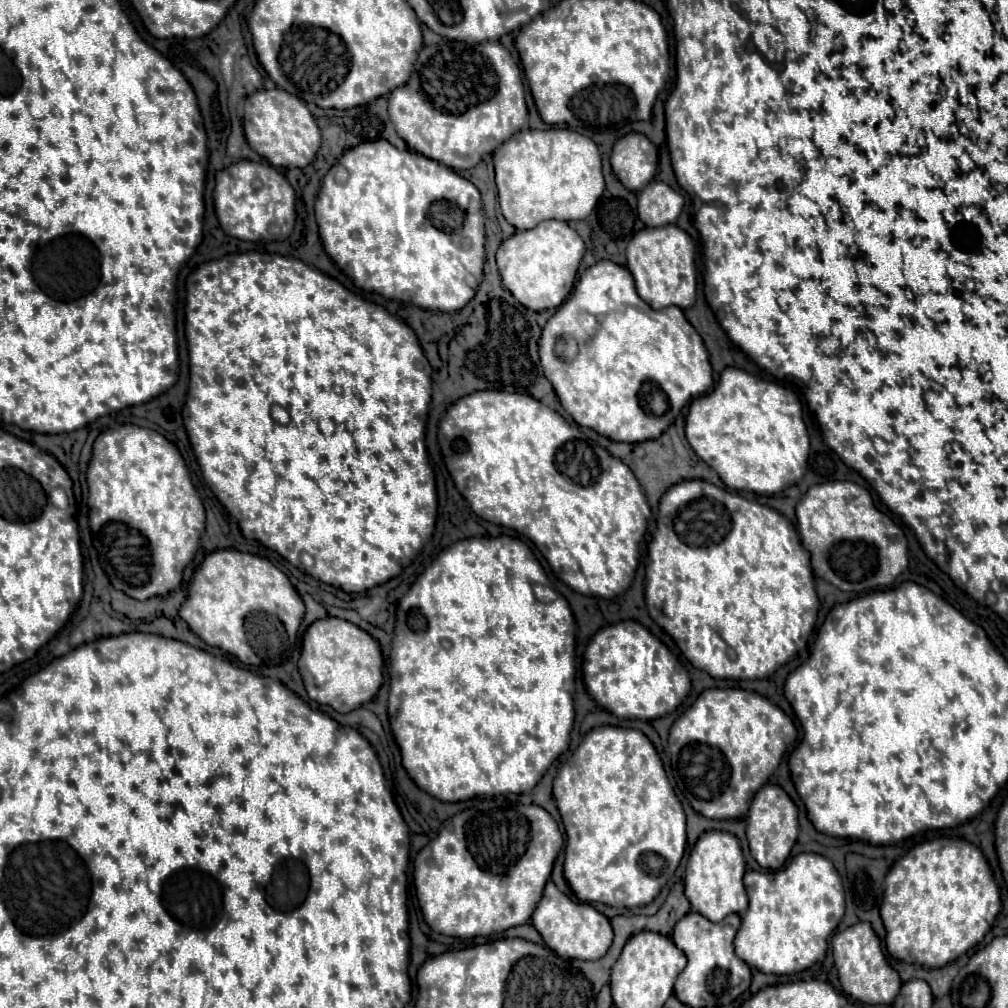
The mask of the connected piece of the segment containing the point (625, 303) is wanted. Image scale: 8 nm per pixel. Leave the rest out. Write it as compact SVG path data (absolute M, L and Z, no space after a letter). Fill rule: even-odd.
M600 260L596 262L594 266L586 268L576 284L576 288L572 290L572 294L568 296L568 300L558 308L558 312L546 322L546 326L542 328L542 336L540 336L540 346L538 346L538 352L540 352L540 362L542 362L542 368L544 368L544 376L552 382L564 410L576 420L578 426L584 426L584 428L592 428L596 430L598 434L602 436L608 436L610 440L614 442L628 442L628 444L634 444L634 442L644 442L644 440L652 440L652 438L658 438L672 422L674 418L680 414L680 410L684 408L686 402L706 394L710 388L712 388L712 366L710 366L710 358L708 358L708 350L704 346L704 340L700 338L700 334L694 330L694 326L686 320L682 308L678 306L668 306L668 308L652 308L650 304L646 304L638 292L636 292L636 284L634 284L634 278L630 274L630 270L626 266L620 266L612 260ZM564 334L570 334L572 338L576 338L578 342L578 354L576 358L560 358L554 348L556 348L556 342L564 336Z

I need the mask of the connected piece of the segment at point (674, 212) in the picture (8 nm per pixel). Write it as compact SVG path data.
M652 180L644 190L638 192L638 216L646 226L674 224L682 212L682 206L682 194L658 180Z

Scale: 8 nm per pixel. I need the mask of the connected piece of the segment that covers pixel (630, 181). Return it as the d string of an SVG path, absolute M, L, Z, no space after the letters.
M630 132L614 144L610 162L618 180L628 190L638 192L654 178L658 166L658 150L644 134Z

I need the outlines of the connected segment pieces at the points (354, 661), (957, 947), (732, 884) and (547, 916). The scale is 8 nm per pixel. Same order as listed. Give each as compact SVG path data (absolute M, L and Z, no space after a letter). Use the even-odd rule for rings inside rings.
M320 618L312 622L302 640L298 670L306 692L318 704L328 704L338 712L350 712L372 700L382 686L382 654L378 640L356 624L342 618Z
M948 836L922 842L886 874L884 904L880 908L888 932L886 948L898 960L940 968L984 940L1000 906L998 886L978 846Z
M710 830L704 832L698 842L694 844L688 864L686 864L686 898L692 904L694 912L700 912L712 922L720 922L724 916L736 912L744 912L748 908L748 894L742 884L742 876L746 870L746 862L742 856L740 842L734 834L730 832L718 832Z
M552 880L546 884L544 896L532 914L532 924L542 934L546 946L564 958L600 960L608 952L614 938L610 920L600 910L586 902L574 902L560 892Z

